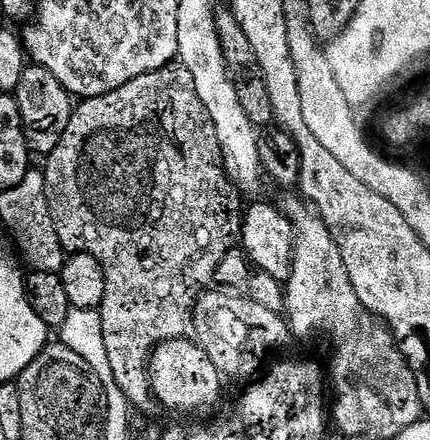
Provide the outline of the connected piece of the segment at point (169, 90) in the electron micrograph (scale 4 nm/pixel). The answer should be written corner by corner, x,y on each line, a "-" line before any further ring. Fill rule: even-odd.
182,64
164,66
161,70
143,74
126,84
122,84
122,88
118,88
114,92
103,94
97,98
83,99
73,109
72,118
65,128
60,143
53,148
51,154
47,155
46,162
48,162
48,166
43,167
46,204
50,216
54,220
54,232
58,234
58,240
64,252
70,256
74,254
90,255
94,260
98,260
98,264
102,266
103,275
106,278
103,304
98,307
102,329
108,330
108,322
128,322
128,290
132,290
132,286
164,286
164,290
168,290
168,286
184,286
184,291
188,294
207,289
215,281
218,263
228,250
235,247
238,240
237,236
241,233
241,191
225,173
224,156
220,150
214,120
210,120
210,112
206,112
206,108
194,88
194,80
188,69
-
108,150
112,150
112,154
116,154
116,158
120,158
120,162
136,162
136,166
132,166
132,170
128,170
128,174
124,174
124,178
119,180
120,198
124,198
124,206
120,206
120,214
100,214
102,175
108,174
108,170
100,170
100,166
104,166
104,158
108,158

